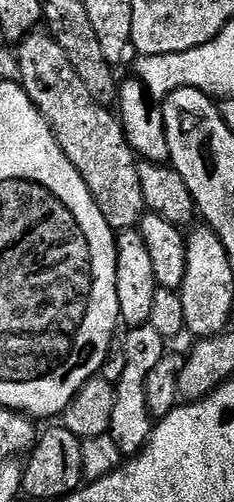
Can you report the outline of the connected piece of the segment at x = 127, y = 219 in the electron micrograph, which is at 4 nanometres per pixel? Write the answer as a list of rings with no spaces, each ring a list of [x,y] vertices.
[[[47,32],[29,33],[19,42],[18,49],[19,84],[23,85],[36,110],[52,128],[58,147],[62,147],[66,159],[74,163],[74,171],[82,175],[82,183],[86,183],[94,203],[98,203],[102,219],[110,223],[113,231],[137,228],[146,212],[142,187],[138,183],[138,158],[124,137],[124,128],[120,126],[117,114],[94,101],[62,47]]]

